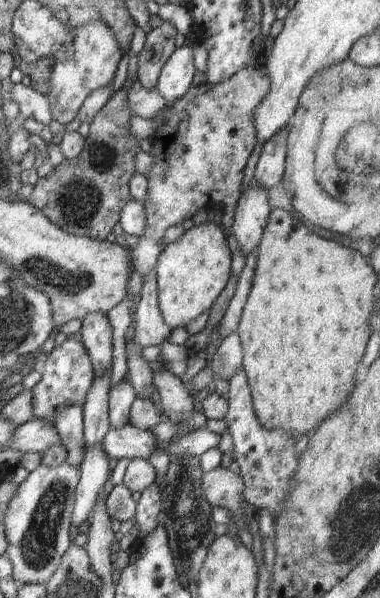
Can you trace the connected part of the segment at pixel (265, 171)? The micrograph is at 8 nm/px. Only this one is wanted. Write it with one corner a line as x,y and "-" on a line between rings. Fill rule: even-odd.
285,127
276,131
264,143
255,168
253,182
268,190
280,183
284,176
288,129
289,127

